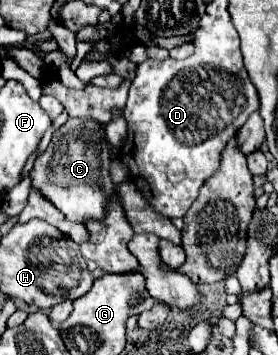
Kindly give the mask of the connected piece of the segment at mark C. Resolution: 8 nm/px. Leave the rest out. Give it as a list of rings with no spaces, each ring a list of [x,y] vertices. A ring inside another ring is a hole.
[[[69,118],[51,138],[47,150],[35,160],[31,170],[33,188],[51,200],[69,220],[101,220],[105,200],[113,200],[115,184],[109,176],[109,154],[105,126],[93,118]]]

